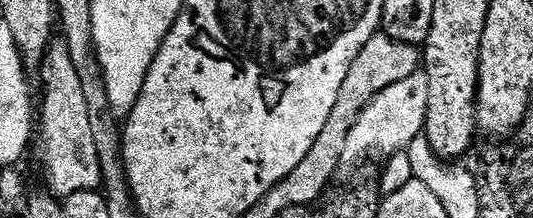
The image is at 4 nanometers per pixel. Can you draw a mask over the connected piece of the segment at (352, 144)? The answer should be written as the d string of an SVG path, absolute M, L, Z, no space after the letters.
M422 70L415 71L413 77L405 77L405 81L397 81L397 85L389 85L389 89L381 89L381 93L361 109L353 129L349 129L342 166L355 167L366 159L386 161L391 155L406 151L414 138L424 134L428 109L429 81Z

